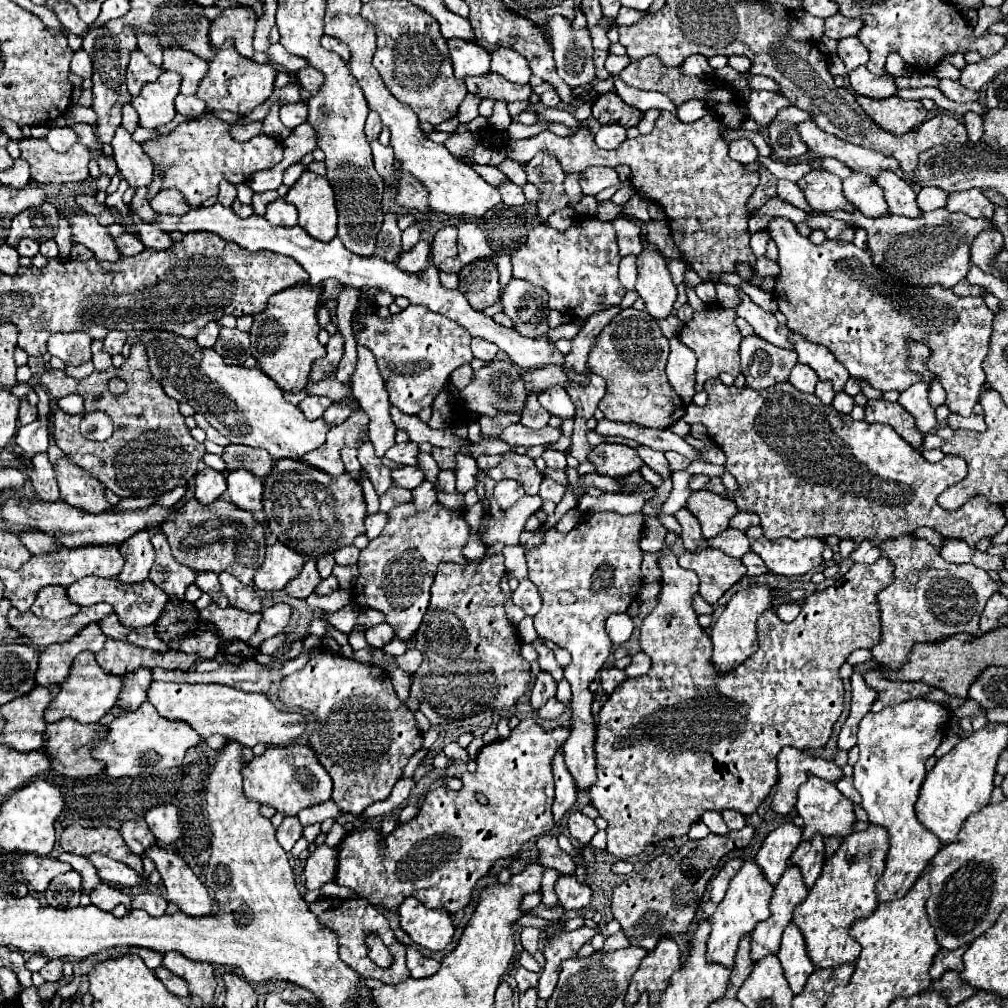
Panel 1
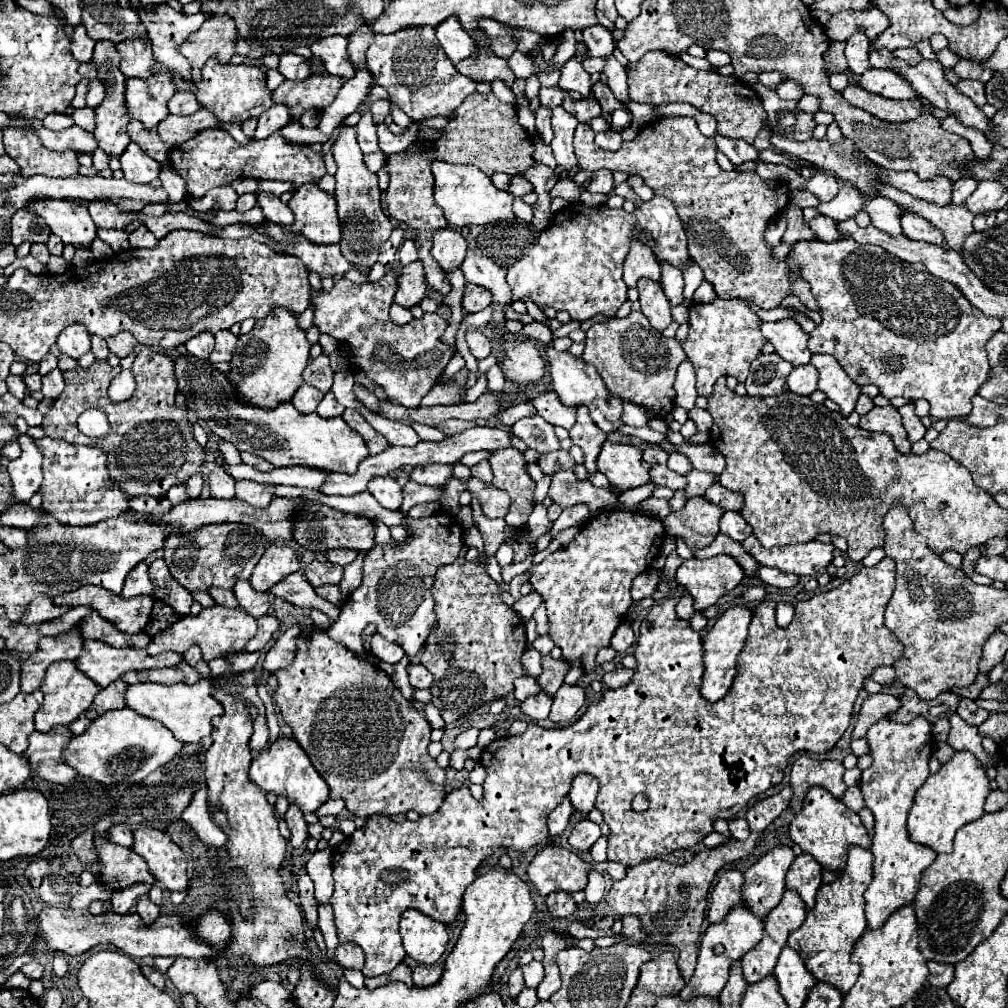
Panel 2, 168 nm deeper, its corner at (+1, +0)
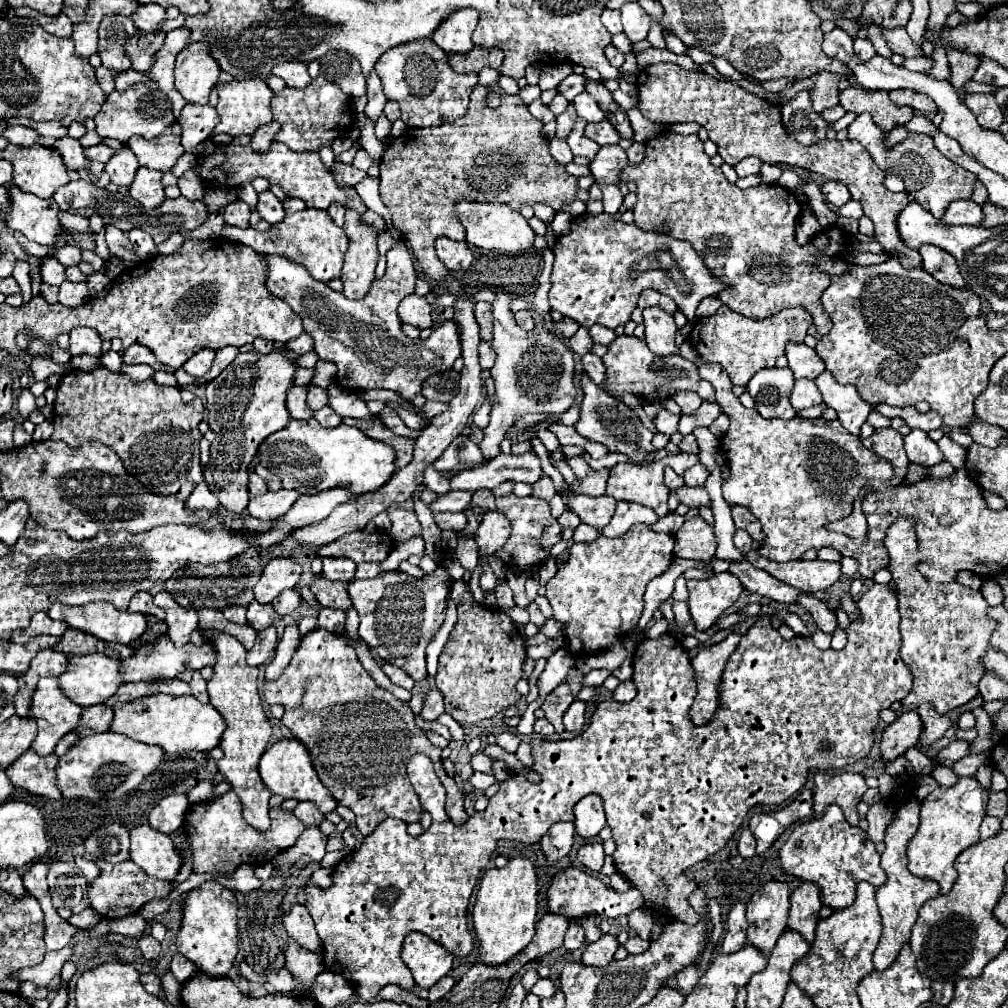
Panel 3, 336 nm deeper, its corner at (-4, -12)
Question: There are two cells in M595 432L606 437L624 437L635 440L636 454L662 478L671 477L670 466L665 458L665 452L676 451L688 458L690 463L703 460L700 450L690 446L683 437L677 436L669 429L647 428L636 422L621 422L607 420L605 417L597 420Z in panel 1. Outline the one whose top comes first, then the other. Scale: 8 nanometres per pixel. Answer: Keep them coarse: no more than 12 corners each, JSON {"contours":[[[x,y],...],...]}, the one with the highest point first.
{"contours":[[[597,420],[595,432],[624,437],[660,452],[676,451],[690,463],[700,450],[669,429],[636,422]],[[643,444],[635,449],[643,463],[664,479],[671,477],[665,453]]]}

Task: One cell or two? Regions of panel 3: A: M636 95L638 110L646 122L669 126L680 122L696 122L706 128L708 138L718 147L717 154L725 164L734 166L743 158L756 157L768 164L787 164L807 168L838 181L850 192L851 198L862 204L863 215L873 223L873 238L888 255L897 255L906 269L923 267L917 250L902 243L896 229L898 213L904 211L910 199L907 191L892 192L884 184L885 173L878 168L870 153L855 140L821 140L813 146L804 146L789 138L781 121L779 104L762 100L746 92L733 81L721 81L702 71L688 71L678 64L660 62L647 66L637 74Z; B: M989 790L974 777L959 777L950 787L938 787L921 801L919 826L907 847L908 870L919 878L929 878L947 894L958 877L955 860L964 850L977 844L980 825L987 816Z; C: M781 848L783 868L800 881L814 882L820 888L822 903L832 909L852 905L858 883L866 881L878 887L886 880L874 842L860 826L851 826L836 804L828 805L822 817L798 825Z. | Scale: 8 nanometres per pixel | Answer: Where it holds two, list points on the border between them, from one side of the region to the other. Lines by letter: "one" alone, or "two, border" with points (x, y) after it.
A: one
B: one
C: one

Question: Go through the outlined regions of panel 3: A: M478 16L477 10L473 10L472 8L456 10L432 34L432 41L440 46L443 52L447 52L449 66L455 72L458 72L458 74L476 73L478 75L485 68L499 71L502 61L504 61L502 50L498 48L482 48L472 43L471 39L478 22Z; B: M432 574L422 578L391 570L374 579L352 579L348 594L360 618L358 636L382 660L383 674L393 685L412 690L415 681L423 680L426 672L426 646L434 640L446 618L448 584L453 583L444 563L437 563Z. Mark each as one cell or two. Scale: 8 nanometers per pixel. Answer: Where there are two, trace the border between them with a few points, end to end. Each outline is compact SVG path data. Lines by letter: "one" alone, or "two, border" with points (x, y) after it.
A: two, border (475, 47), (472, 47), (465, 54), (447, 54)
B: two, border (382, 662), (389, 661), (399, 666), (414, 681)

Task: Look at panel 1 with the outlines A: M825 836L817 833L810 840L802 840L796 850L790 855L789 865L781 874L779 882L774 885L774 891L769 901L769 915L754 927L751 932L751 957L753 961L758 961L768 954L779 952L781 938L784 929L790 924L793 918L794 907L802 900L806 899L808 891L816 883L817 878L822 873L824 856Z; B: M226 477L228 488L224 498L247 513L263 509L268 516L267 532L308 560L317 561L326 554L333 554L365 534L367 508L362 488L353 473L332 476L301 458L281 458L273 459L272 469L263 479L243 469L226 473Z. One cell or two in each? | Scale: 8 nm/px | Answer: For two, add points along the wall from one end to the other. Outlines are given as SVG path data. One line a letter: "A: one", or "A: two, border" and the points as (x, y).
A: two, border (789, 863), (793, 863), (799, 869), (803, 877), (803, 883), (808, 889)
B: two, border (263, 479), (261, 496), (263, 508)

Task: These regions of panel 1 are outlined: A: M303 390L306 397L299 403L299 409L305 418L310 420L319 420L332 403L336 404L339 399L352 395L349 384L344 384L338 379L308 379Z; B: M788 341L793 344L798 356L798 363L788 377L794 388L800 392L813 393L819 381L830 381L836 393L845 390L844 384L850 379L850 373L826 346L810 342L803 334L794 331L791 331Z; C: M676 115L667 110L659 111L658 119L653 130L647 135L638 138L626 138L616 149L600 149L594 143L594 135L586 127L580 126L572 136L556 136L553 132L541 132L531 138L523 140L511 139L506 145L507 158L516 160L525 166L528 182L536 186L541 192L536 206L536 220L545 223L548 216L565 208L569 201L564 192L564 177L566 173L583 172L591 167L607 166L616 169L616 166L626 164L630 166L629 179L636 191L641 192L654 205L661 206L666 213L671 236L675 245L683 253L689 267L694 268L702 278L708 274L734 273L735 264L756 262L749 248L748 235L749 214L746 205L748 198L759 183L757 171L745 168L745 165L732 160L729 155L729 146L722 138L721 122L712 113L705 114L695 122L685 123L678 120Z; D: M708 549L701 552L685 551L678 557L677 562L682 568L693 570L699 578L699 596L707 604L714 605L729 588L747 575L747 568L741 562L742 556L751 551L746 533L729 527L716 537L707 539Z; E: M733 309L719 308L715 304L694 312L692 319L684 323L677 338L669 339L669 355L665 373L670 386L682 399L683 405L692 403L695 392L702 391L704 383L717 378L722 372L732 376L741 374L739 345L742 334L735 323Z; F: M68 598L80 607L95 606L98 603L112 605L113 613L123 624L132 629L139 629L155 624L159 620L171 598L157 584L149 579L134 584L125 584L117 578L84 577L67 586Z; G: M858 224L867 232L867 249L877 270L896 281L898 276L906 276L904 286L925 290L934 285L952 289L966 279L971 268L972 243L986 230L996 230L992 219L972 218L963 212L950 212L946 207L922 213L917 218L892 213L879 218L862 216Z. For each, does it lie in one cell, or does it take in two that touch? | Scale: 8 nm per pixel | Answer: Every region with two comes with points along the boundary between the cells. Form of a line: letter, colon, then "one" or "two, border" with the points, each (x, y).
A: two, border (306, 395), (323, 395), (333, 402)
B: two, border (798, 363), (806, 364), (819, 380)
C: two, border (524, 165), (538, 152), (547, 152), (559, 163), (559, 166), (565, 173)
D: two, border (709, 547), (715, 547), (740, 559)
E: two, border (676, 338), (685, 344), (695, 355), (693, 386), (695, 391)
F: one
G: one

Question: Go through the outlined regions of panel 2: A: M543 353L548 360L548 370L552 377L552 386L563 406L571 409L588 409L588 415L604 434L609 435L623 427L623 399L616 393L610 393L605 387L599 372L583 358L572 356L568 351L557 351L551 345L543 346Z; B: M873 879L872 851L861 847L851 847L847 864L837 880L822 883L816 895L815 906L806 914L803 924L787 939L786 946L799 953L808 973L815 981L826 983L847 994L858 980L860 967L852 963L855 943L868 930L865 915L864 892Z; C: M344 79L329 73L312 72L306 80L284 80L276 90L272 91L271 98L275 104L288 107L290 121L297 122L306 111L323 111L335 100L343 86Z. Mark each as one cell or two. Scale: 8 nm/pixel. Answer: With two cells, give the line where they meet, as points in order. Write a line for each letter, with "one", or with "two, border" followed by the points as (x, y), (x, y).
A: one
B: one
C: one

